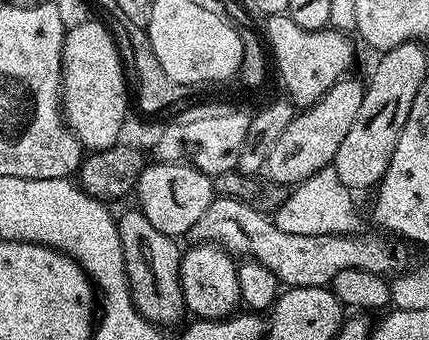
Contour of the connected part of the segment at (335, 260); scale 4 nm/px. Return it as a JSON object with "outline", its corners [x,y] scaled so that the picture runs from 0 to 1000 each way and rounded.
{"outline":[[[510,574],[494,588],[492,606],[459,644],[441,697],[455,715],[490,715],[524,732],[557,762],[583,762],[627,785],[636,809],[662,838],[692,844],[762,844],[781,824],[793,797],[839,791],[869,797],[879,809],[930,809],[951,788],[958,762],[935,721],[911,724],[883,697],[767,691],[671,691],[641,662],[604,615],[585,606],[576,585]]]}

